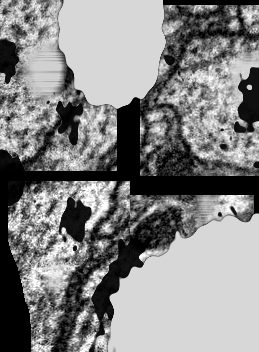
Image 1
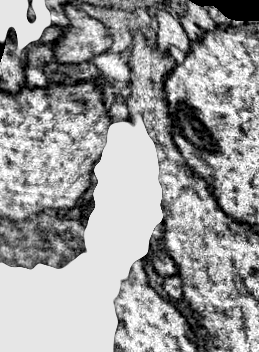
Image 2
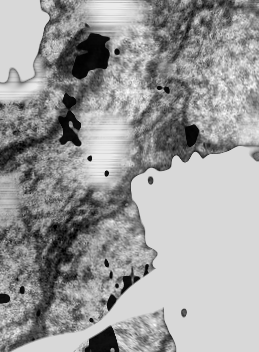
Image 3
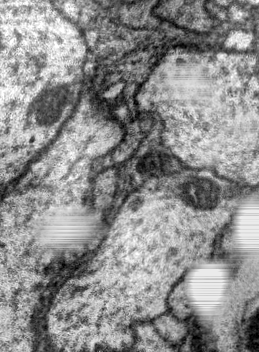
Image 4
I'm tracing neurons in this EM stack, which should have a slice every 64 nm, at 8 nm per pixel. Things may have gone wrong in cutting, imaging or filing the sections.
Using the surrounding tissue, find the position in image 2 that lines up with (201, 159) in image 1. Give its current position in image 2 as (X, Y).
(69, 209)

